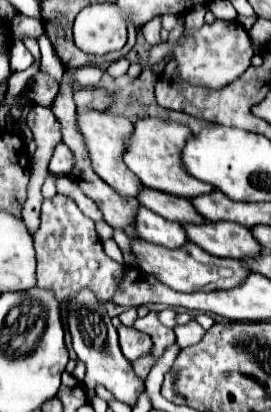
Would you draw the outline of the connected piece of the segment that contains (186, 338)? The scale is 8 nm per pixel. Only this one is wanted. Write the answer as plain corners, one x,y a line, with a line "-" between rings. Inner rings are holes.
191,320
185,326
175,326
175,336
177,336
179,348
193,346
195,342
199,342
199,338
203,338
203,334
205,334
205,330
195,320

